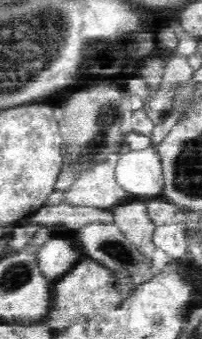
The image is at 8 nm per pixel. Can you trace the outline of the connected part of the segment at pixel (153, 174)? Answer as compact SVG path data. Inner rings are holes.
M156 147L122 154L114 164L115 182L144 199L162 196L163 169Z

